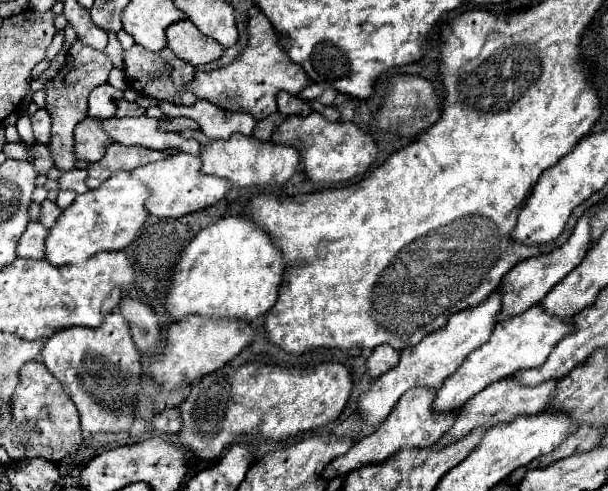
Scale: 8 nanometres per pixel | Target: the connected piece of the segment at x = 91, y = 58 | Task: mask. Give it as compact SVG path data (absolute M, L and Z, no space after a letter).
M79 39L73 43L73 47L67 51L67 61L59 69L57 77L53 77L45 89L47 89L47 105L45 109L49 111L53 119L51 127L51 141L49 141L49 151L53 155L55 167L61 171L71 171L75 167L75 153L73 153L73 129L79 121L87 117L87 97L89 91L95 89L97 85L107 83L107 75L113 69L111 61L105 57L103 51L95 51L93 47L83 45Z

